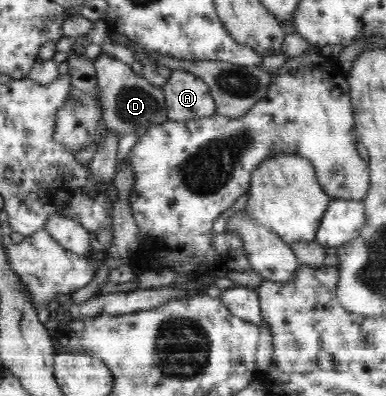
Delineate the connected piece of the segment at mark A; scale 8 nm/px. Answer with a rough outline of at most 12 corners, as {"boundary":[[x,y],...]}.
{"boundary":[[173,70],[163,87],[168,121],[216,115],[208,85]]}

